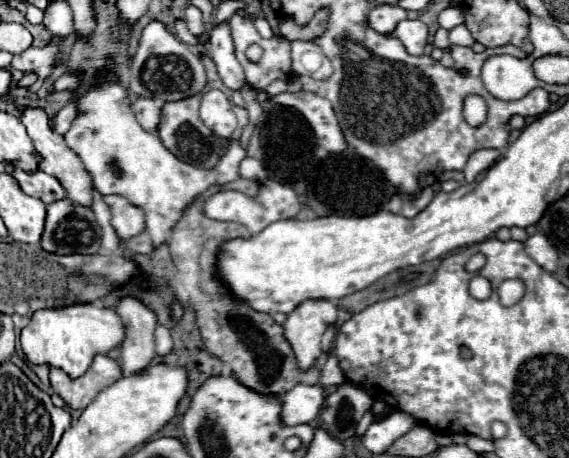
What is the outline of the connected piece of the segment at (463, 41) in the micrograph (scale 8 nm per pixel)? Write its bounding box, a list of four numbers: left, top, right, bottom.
[450,25,476,47]

